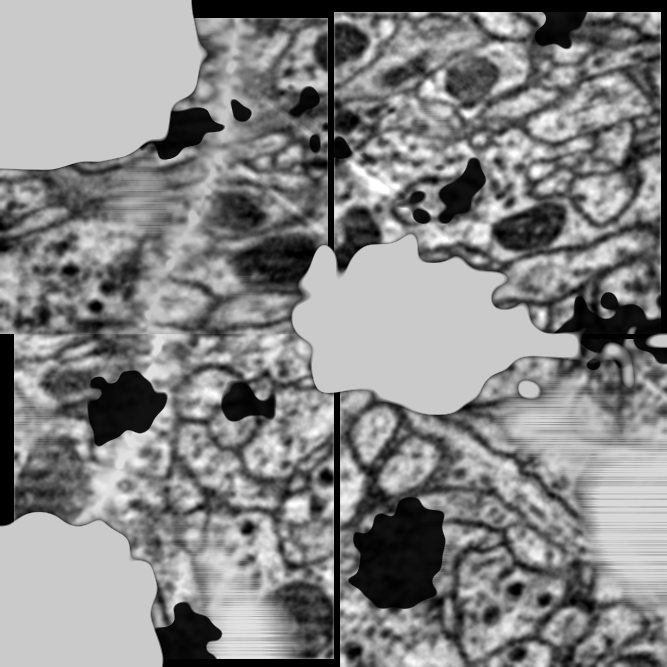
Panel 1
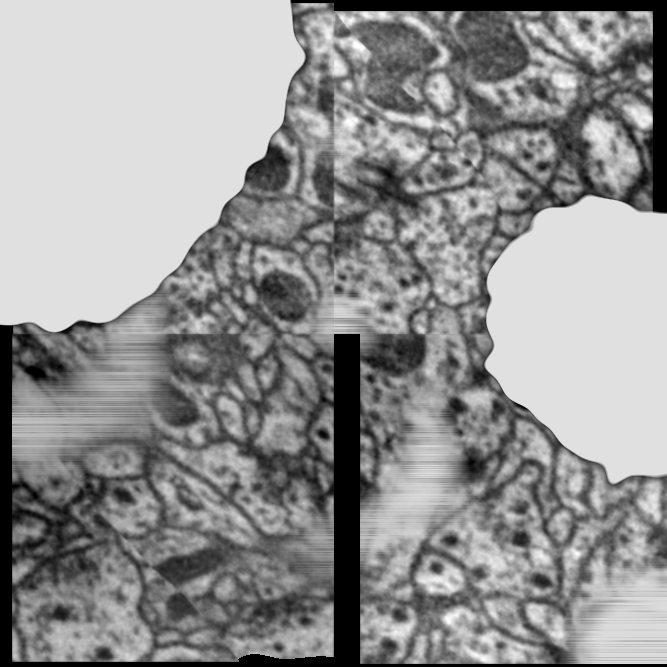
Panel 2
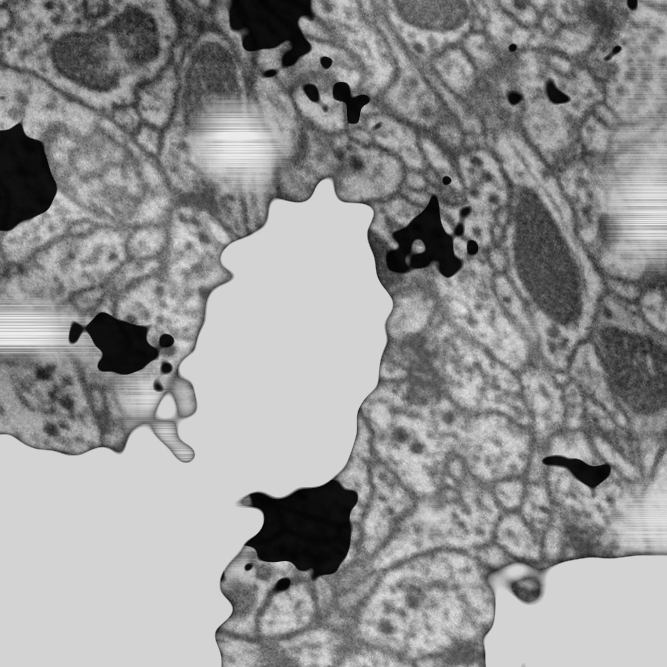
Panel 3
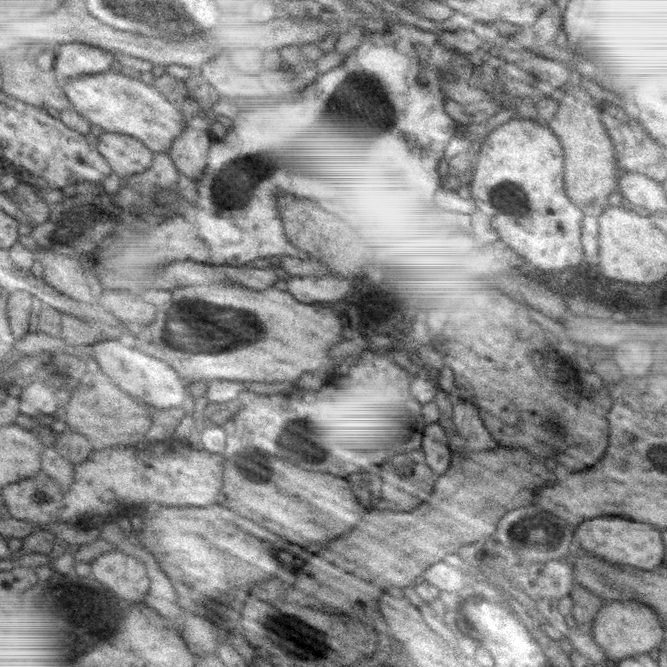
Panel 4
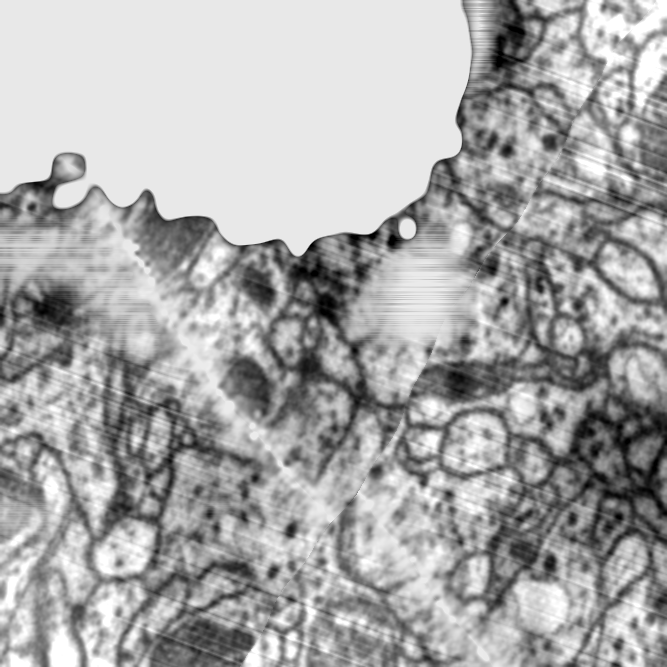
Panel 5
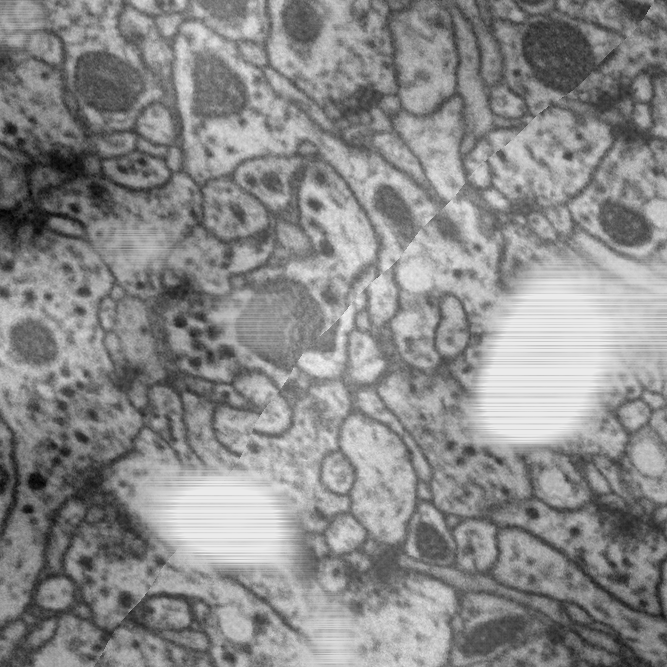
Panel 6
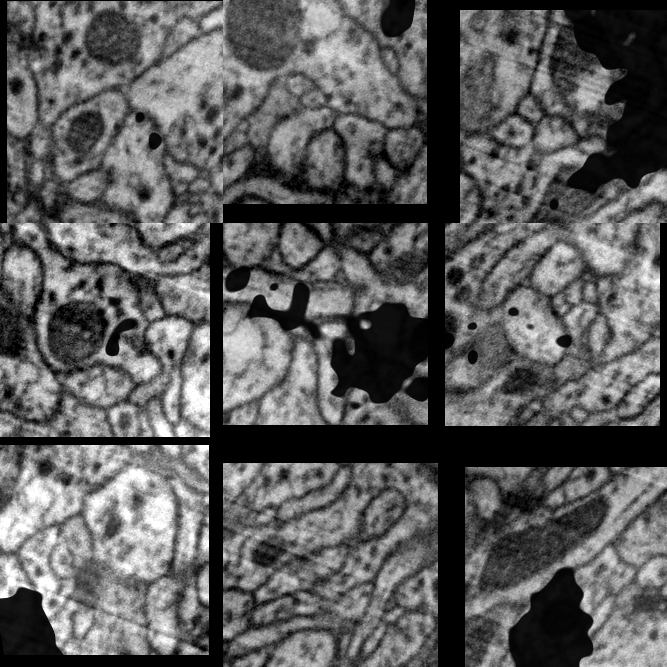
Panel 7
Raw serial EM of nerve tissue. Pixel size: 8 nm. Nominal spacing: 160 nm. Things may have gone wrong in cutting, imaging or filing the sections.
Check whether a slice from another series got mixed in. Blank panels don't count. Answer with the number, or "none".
4

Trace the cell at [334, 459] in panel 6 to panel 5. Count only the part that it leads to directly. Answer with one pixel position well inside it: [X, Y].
[568, 338]

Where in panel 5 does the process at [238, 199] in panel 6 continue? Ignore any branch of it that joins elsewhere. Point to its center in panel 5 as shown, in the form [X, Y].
[407, 599]

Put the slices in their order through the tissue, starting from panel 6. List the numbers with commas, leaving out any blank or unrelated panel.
6, 2, 1, 7, 3, 5

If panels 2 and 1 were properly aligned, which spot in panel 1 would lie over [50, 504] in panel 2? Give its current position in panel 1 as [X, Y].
[566, 380]

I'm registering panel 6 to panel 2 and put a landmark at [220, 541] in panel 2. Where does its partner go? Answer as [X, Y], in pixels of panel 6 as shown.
[561, 597]

